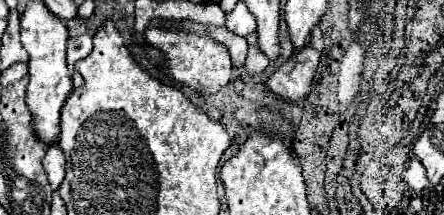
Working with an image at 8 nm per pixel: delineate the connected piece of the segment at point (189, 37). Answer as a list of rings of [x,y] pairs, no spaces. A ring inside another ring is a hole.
[[[148,27],[148,29],[144,35],[152,47],[160,49],[166,55],[166,63],[162,71],[168,73],[172,79],[196,91],[206,91],[206,93],[216,93],[230,81],[232,61],[228,49],[222,43],[214,41],[212,37],[188,33],[186,29],[160,29],[160,27]]]

